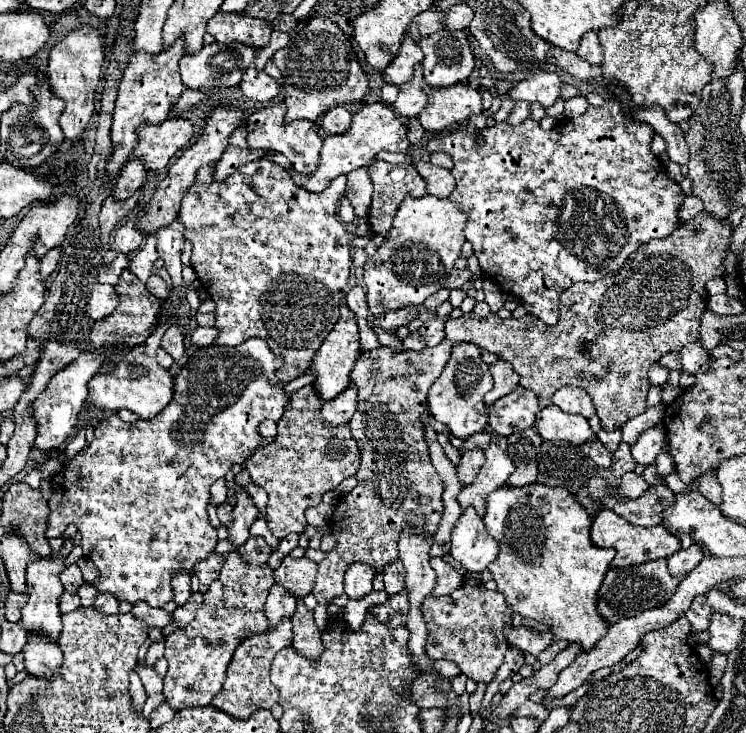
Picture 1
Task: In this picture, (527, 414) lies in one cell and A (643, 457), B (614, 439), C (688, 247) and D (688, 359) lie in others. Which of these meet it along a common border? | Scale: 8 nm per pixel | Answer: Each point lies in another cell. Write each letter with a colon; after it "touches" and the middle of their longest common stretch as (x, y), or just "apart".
A: apart
B: apart
C: touches (529, 389)
D: apart

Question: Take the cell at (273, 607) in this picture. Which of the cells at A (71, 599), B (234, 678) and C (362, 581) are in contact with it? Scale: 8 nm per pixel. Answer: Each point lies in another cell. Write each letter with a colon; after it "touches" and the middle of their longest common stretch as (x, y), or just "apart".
A: apart
B: touches (278, 623)
C: apart

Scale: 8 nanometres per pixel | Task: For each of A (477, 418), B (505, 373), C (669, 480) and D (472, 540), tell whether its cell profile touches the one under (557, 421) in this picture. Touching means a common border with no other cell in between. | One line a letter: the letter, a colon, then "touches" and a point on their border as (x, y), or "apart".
A: apart
B: apart
C: apart
D: apart

